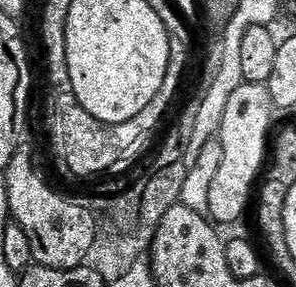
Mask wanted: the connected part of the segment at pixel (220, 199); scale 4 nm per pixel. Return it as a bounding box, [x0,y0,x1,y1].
[210,82,275,224]

